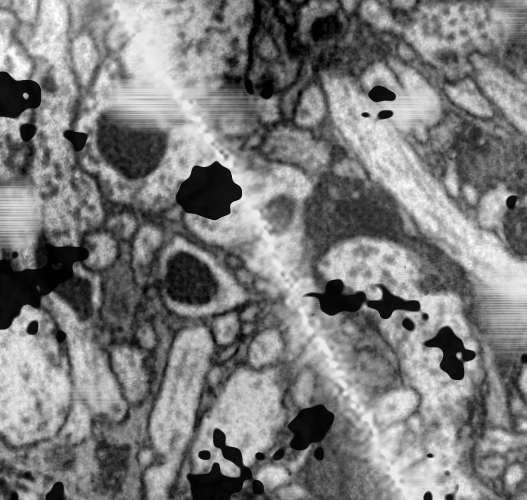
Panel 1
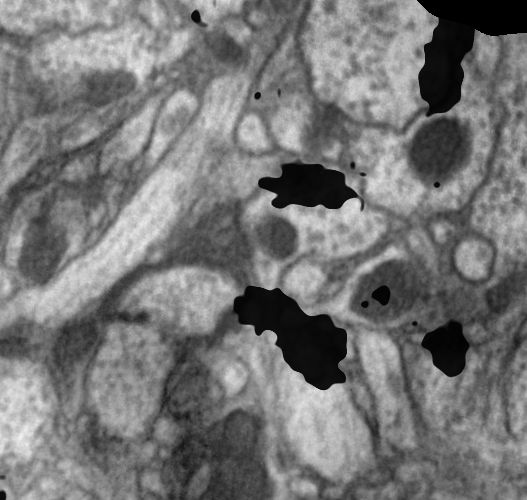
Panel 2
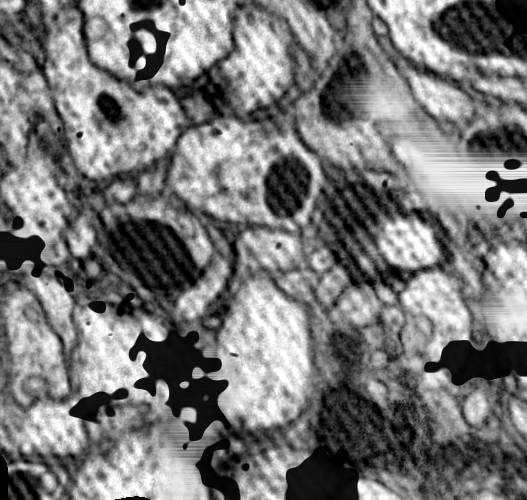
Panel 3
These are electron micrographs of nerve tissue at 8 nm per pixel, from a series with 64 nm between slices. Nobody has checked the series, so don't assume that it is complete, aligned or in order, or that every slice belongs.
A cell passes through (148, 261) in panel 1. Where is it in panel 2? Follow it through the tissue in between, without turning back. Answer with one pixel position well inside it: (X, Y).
(416, 238)

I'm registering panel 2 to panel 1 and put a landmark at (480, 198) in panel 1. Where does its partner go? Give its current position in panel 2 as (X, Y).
(82, 226)

